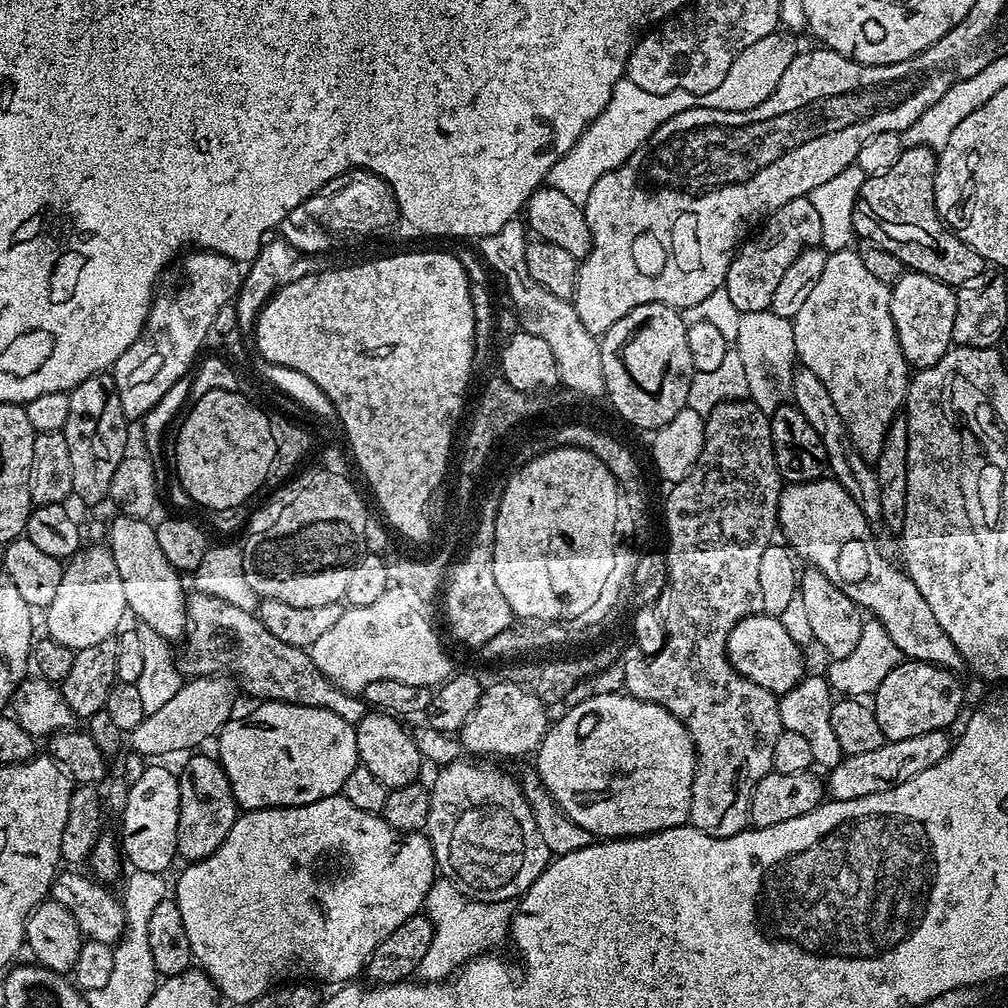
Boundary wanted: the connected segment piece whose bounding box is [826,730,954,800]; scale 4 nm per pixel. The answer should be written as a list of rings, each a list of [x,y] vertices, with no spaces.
[[[947,731],[927,732],[914,738],[890,740],[878,750],[869,750],[867,754],[845,756],[843,762],[830,769],[826,776],[826,792],[833,800],[857,800],[866,798],[866,794],[878,794],[882,790],[890,790],[910,778],[914,774],[922,774],[922,770],[930,770],[946,754],[952,750],[953,737]]]

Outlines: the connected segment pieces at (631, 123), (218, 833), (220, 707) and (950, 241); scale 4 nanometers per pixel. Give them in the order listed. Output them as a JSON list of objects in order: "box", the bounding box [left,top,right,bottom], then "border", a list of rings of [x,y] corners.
[{"box":[547,30,798,205],"border":[[[777,30],[766,34],[766,38],[758,38],[758,42],[754,42],[754,46],[746,46],[746,50],[742,50],[736,55],[730,70],[726,70],[726,78],[722,78],[722,86],[718,86],[718,90],[710,90],[701,96],[696,97],[693,92],[686,90],[674,90],[670,94],[651,94],[650,90],[642,90],[626,78],[620,80],[614,86],[606,110],[602,110],[602,114],[598,114],[596,120],[591,120],[573,148],[561,160],[554,162],[554,166],[548,171],[547,187],[562,190],[562,194],[566,194],[566,198],[570,198],[575,204],[583,205],[590,190],[594,190],[594,182],[598,182],[598,178],[602,178],[602,174],[625,164],[635,152],[643,148],[646,141],[654,134],[654,130],[658,130],[660,124],[674,118],[674,114],[682,114],[682,110],[690,110],[695,107],[741,112],[758,106],[758,102],[766,102],[766,98],[770,98],[770,94],[774,94],[778,81],[782,79],[782,74],[786,74],[786,66],[790,66],[792,59],[798,55],[796,40],[792,36],[795,35],[784,30]]]},{"box":[176,754,238,862],"border":[[[192,754],[187,757],[188,761],[184,764],[184,769],[179,769],[178,779],[180,785],[178,786],[178,842],[176,843],[176,854],[177,857],[184,862],[195,862],[197,860],[205,860],[210,854],[214,854],[222,846],[222,842],[226,838],[226,834],[230,834],[230,826],[234,826],[236,817],[238,815],[238,805],[236,799],[234,798],[234,790],[232,789],[232,783],[230,778],[226,774],[226,770],[220,765],[219,759],[215,755],[212,756],[196,756],[200,754]]]},{"box":[126,675,238,758],"border":[[[227,675],[197,676],[189,679],[159,710],[147,713],[140,725],[127,733],[126,740],[132,743],[131,751],[143,758],[164,758],[171,752],[196,750],[199,744],[215,737],[220,729],[233,719],[238,688]]]},{"box":[852,146,986,286],"border":[[[926,146],[905,148],[886,174],[867,177],[854,206],[852,221],[856,236],[900,259],[905,269],[921,272],[949,286],[959,286],[986,271],[978,250],[966,246],[941,220],[934,198],[935,151]]]}]

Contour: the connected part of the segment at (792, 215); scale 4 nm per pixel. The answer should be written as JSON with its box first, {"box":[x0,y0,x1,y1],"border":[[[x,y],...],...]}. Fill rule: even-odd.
{"box":[723,196,822,313],"border":[[[808,196],[794,198],[786,202],[786,206],[776,209],[759,225],[755,235],[741,243],[732,258],[723,286],[726,294],[730,294],[730,302],[734,302],[741,313],[769,311],[782,274],[806,248],[820,244],[821,234],[822,218],[818,218],[818,210],[814,210],[814,202]]]}

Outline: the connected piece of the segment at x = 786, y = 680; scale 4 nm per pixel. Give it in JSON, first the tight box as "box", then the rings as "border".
{"box":[728,616,806,697],"border":[[[747,616],[730,630],[728,639],[728,661],[750,682],[762,686],[766,690],[776,693],[777,697],[782,697],[799,680],[804,679],[806,669],[804,669],[804,656],[801,645],[786,634],[786,626],[775,616]]]}

